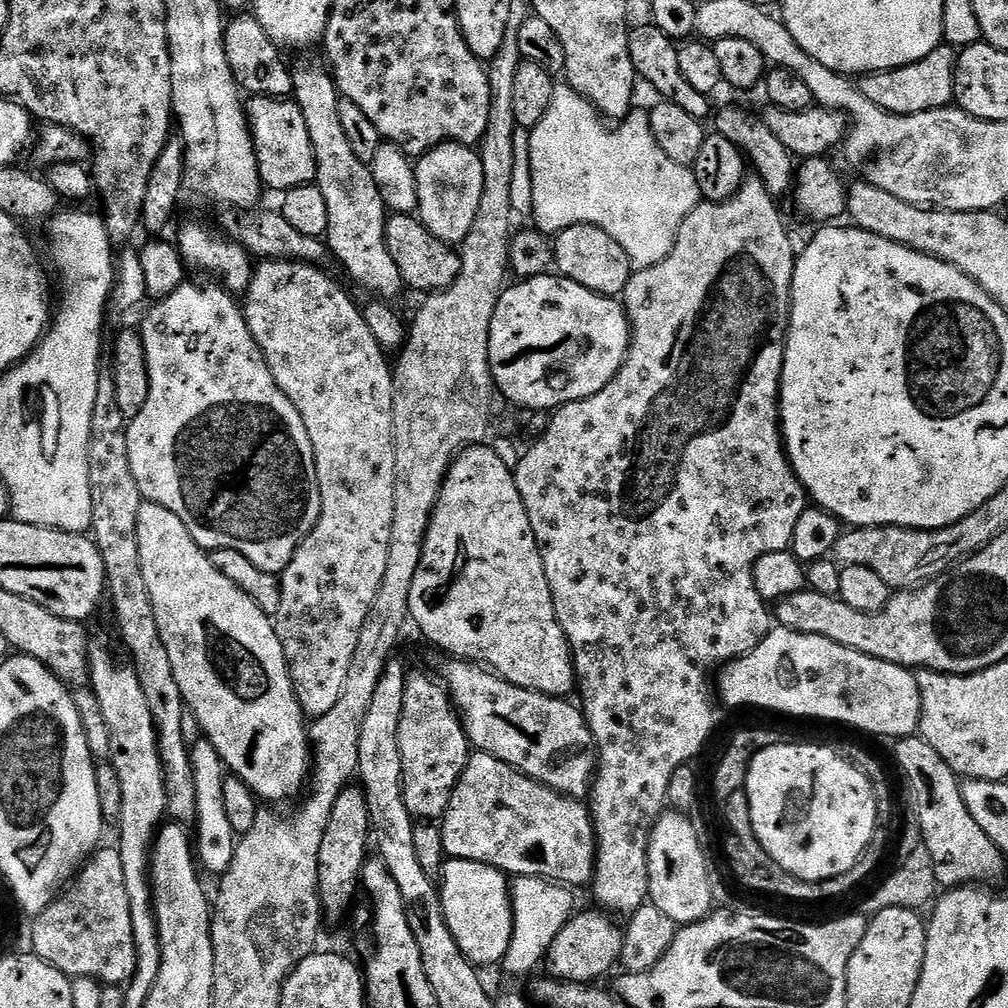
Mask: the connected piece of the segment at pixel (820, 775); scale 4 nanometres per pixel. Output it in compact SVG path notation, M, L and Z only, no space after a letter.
M782 742L778 746L770 746L766 750L762 750L752 759L748 767L746 791L750 802L750 822L754 826L754 834L758 838L758 842L762 842L762 850L766 850L766 854L770 854L770 858L774 858L774 862L778 862L778 866L782 866L782 870L803 880L829 880L838 874L846 874L846 870L850 870L850 866L854 866L854 862L858 862L858 858L862 858L866 846L870 846L870 842L874 838L874 830L878 827L874 790L866 778L866 774L861 772L855 764L851 764L839 751L823 748L820 744Z

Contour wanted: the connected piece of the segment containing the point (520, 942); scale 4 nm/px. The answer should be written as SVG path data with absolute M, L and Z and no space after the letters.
M517 876L511 881L510 891L514 926L510 946L506 946L502 968L512 976L528 976L539 964L541 967L545 963L554 938L558 938L558 930L562 930L562 926L566 926L566 922L573 916L573 889L543 880L541 876Z

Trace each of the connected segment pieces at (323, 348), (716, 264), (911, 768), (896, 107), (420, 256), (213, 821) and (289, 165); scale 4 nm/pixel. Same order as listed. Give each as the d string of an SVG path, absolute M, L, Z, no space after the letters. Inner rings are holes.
M265 260L255 265L252 281L248 291L242 296L242 311L254 342L258 342L260 353L270 366L270 374L274 374L274 382L278 382L278 390L294 402L298 414L302 418L302 426L306 426L306 434L310 434L310 446L316 459L316 473L320 487L320 517L310 530L308 537L301 542L290 566L280 576L282 586L282 610L274 617L276 633L282 642L282 650L288 659L290 678L294 686L294 694L302 706L305 717L315 718L330 714L331 708L342 695L342 686L346 683L346 673L350 671L350 662L354 662L354 649L358 647L358 634L362 634L362 622L366 622L366 614L370 614L370 606L374 606L374 598L378 594L378 586L382 586L382 574L386 574L386 558L390 554L390 526L394 526L394 478L396 463L394 462L394 442L392 441L392 374L389 357L379 342L370 334L370 326L366 326L363 311L324 273L323 267L315 264L302 264L298 260Z
M752 174L752 175L749 175L749 176L748 176L748 177L747 177L747 179L745 179L745 181L744 181L744 183L743 183L743 184L741 184L741 185L740 185L740 188L739 188L739 190L737 190L737 191L736 191L736 193L735 193L735 194L734 194L734 195L733 195L733 196L731 196L731 197L730 197L730 198L729 198L729 199L728 199L728 200L721 200L721 201L719 201L719 202L701 202L701 203L700 203L700 204L699 204L699 206L697 206L697 208L695 208L695 209L694 209L694 210L690 210L690 214L686 214L686 218L685 218L685 219L684 219L684 220L683 220L683 222L682 222L682 223L681 223L681 224L680 224L680 229L679 229L679 230L678 230L678 234L677 234L677 235L676 235L676 241L675 241L675 242L674 242L674 246L673 246L673 247L672 247L672 249L671 249L671 250L670 250L670 254L666 254L666 258L662 258L662 262L658 262L658 263L657 263L657 264L655 264L655 265L654 265L654 266L650 266L650 267L649 267L649 268L641 268L641 269L639 269L639 270L636 270L636 271L633 271L633 273L632 273L632 277L631 277L631 278L630 278L630 279L629 279L629 280L628 280L628 285L627 285L627 286L626 286L626 287L624 287L624 291L623 291L623 293L622 293L622 303L623 303L623 305L624 305L624 313L626 313L626 315L628 315L628 326L629 326L629 328L631 328L631 329L632 329L632 341L630 341L630 343L629 343L629 344L628 344L628 357L627 357L627 358L625 358L625 360L624 360L624 365L622 365L622 367L620 367L620 369L619 369L619 370L618 370L618 374L617 374L617 375L616 375L616 377L615 377L615 378L614 378L614 379L612 379L612 380L611 380L611 382L610 382L610 383L608 383L608 385L606 385L606 386L605 386L605 388L604 388L604 389L603 389L603 390L601 390L601 392L599 392L599 393L598 393L598 394L594 394L594 395L593 395L593 396L591 396L591 397L590 397L590 398L586 398L586 399L585 399L585 400L579 400L579 401L578 401L578 402L570 402L570 403L569 403L569 404L563 404L563 406L561 406L561 407L560 407L560 408L557 408L557 409L555 409L555 411L553 411L553 412L552 412L552 413L551 413L551 416L550 416L550 419L549 419L549 421L548 421L548 428L547 428L547 430L546 430L546 431L544 431L544 432L542 432L542 433L539 433L539 435L537 435L537 436L536 436L536 437L535 437L535 439L533 439L533 440L536 440L536 441L534 441L534 442L533 442L533 444L532 444L532 445L530 445L530 446L529 446L529 448L528 448L528 452L527 452L527 448L526 448L526 451L525 451L525 452L524 452L524 453L523 453L523 455L521 455L521 458L520 458L520 461L519 461L519 462L518 462L518 464L517 464L517 466L516 466L516 468L515 468L515 469L514 469L514 471L515 471L515 474L516 474L516 485L517 485L517 486L518 486L518 494L522 494L522 502L523 502L523 503L524 503L524 505L525 505L525 506L526 506L526 514L530 514L530 526L534 526L534 538L535 538L535 539L536 539L536 541L537 541L537 542L538 542L538 550L539 550L539 551L540 551L540 553L541 553L541 554L542 554L542 566L546 566L546 582L550 582L550 594L551 594L551 595L552 595L552 597L553 597L553 598L554 598L554 610L555 610L555 611L556 611L556 617L557 617L557 618L558 618L558 622L559 622L559 623L560 623L560 625L561 625L561 626L562 626L562 630L563 630L563 631L564 631L564 633L565 633L565 634L566 634L566 638L567 638L567 639L568 639L568 645L570 645L570 646L571 646L571 648L572 648L572 661L573 661L573 662L574 662L574 670L575 670L575 671L576 671L576 688L577 688L577 689L578 689L578 693L579 693L579 692L580 692L580 700L579 700L579 699L578 699L578 704L579 704L579 707L580 707L580 708L581 708L581 709L582 709L582 711L583 711L583 713L584 713L584 717L586 717L586 719L587 719L587 720L588 720L588 725L589 725L589 726L590 726L590 730L591 730L591 731L592 731L592 737L593 737L593 738L594 738L594 742L595 742L595 743L596 743L596 755L597 755L597 757L598 757L598 763L597 763L597 766L596 766L596 774L595 774L595 777L594 777L594 779L593 779L593 781L592 781L592 791L591 791L591 793L590 793L590 801L591 801L591 800L592 800L592 804L591 804L591 803L590 803L590 811L591 811L591 814L592 814L592 824L593 824L593 826L594 826L594 827L595 827L595 828L596 828L596 870L595 870L595 872L593 872L593 874L592 874L592 883L591 883L591 885L590 885L590 891L592 891L592 892L593 892L593 894L594 894L594 895L596 895L596 900L597 900L597 902L598 902L598 903L600 903L600 904L597 904L597 905L599 905L599 907L600 907L600 908L601 908L601 909L604 909L604 910L607 910L607 911L608 911L608 912L609 912L609 913L612 913L612 914L617 914L617 913L616 913L616 912L624 912L624 913L623 913L623 914L631 914L631 913L633 913L633 912L635 912L635 911L636 911L636 909L637 909L637 908L639 908L639 907L640 907L640 905L641 905L641 904L643 904L643 903L645 903L645 901L647 901L647 900L648 900L648 839L649 839L649 838L650 838L650 834L651 834L651 833L652 833L652 825L653 825L653 824L655 824L655 822L656 822L656 819L657 819L657 818L658 818L658 817L659 817L659 816L660 816L660 815L662 815L662 813L663 813L663 812L664 812L664 811L665 811L665 808L666 808L666 805L667 805L667 804L668 804L668 803L669 803L669 801L668 801L668 791L669 791L669 790L670 790L670 778L672 778L672 777L673 777L673 775L674 775L674 772L675 772L675 770L676 770L676 768L678 768L678 767L680 767L680 766L682 766L682 765L683 765L683 764L687 764L687 763L689 763L689 762L692 762L692 761L695 761L695 760L694 760L694 758L695 758L695 756L696 756L696 755L698 755L698 754L699 754L699 752L700 752L700 751L702 751L702 750L703 750L703 748L704 748L704 743L706 743L706 742L707 742L707 740L708 740L708 739L710 739L710 738L711 738L711 736L712 736L712 727L714 727L714 726L715 726L715 724L716 724L716 708L715 708L715 706L714 706L714 705L712 705L712 696L713 696L713 700L714 700L714 688L713 688L713 685L712 685L712 684L711 684L711 683L710 683L710 676L709 676L709 680L708 680L708 671L710 671L710 670L711 670L711 668L713 668L713 670L716 670L716 669L719 669L719 668L720 668L720 667L721 667L721 666L723 666L723 665L725 665L725 664L728 664L728 663L730 663L730 662L731 662L731 661L732 661L732 660L736 660L736 659L738 659L738 657L739 657L739 656L744 656L744 655L746 655L746 653L748 653L748 652L749 652L749 651L750 651L750 650L754 650L754 646L758 646L758 642L762 642L762 638L766 638L766 634L767 634L767 633L768 633L768 632L771 632L771 631L772 631L772 629L773 629L773 627L774 627L774 616L773 616L773 613L772 613L772 612L771 612L771 611L770 611L770 608L769 608L769 605L768 605L768 604L767 604L767 603L766 603L766 602L765 602L765 601L764 601L764 600L763 600L763 599L762 599L762 597L761 597L761 596L760 596L760 595L759 595L759 594L758 594L758 590L757 590L757 589L756 589L756 587L755 587L755 586L754 586L754 566L755 566L755 565L756 565L756 563L757 563L757 562L758 562L758 558L762 558L762 554L774 554L774 553L775 553L775 552L786 552L786 551L789 551L789 549L791 549L791 547L792 547L792 539L793 539L793 538L794 538L794 526L798 526L798 518L802 518L802 514L803 514L803 513L804 513L804 509L805 509L805 508L807 508L807 507L809 507L809 504L810 504L810 497L809 497L809 495L808 495L808 493L807 493L807 492L805 492L805 490L804 490L804 487L803 487L803 486L802 486L802 482L801 482L801 481L800 481L800 479L799 479L799 478L797 478L797 476L796 476L796 475L795 475L795 474L794 474L794 470L793 470L793 469L792 469L792 467L791 467L791 466L790 466L790 462L789 462L789 461L788 461L788 456L787 456L787 454L786 454L786 453L784 453L784 437L783 437L783 436L781 436L781 434L780 434L780 379L781 379L781 378L782 378L782 366L783 366L783 365L784 365L784 341L785 341L785 339L786 339L786 337L787 337L787 335L788 335L788 319L789 319L789 318L790 318L790 314L791 314L791 313L792 313L792 279L793 279L793 278L794 278L794 266L795 266L795 265L796 265L796 258L797 258L797 255L798 255L798 253L797 253L797 252L795 252L795 251L794 251L794 250L793 250L793 249L792 249L792 237L791 237L791 235L790 235L790 228L787 228L787 226L786 226L786 225L784 225L784 216L783 216L783 214L782 214L782 213L780 213L780 208L779 208L779 206L778 206L778 205L776 205L776 204L779 204L779 203L778 203L778 200L777 200L777 197L775 197L775 196L772 196L772 195L771 195L771 194L770 194L770 190L766 190L766 186L765 186L765 185L764 185L764 183L762 183L762 181L760 181L760 177L759 177L759 176L757 176L757 175L755 175L755 174Z
M919 734L905 736L897 739L895 744L896 764L908 775L908 788L912 791L917 806L920 807L916 812L915 823L920 830L922 846L930 850L930 859L934 861L937 885L941 889L951 890L961 886L972 886L977 882L992 882L988 880L994 879L1003 870L1006 856L998 850L998 846L994 846L994 842L990 842L990 838L986 838L982 826L978 826L978 822L970 818L970 810L962 800L961 777L957 776L954 770L950 770L946 762L942 762L942 754L938 754L938 750L934 750L934 746L930 746L930 742L926 742L923 736Z
M951 46L936 48L926 58L910 66L902 66L885 72L866 72L859 77L858 83L862 94L882 106L890 114L909 116L922 114L930 110L949 107L954 100L954 74L956 73L957 49Z
M393 212L386 222L386 250L398 266L405 285L416 292L431 294L440 292L455 280L460 273L460 254L453 245L442 242L426 230L426 226L415 215L407 212Z
M203 738L191 745L191 765L194 766L197 811L194 825L194 848L199 865L214 876L221 876L233 864L238 835L232 830L225 811L224 779L226 769L221 756L208 740Z
M249 95L246 111L261 185L265 189L273 188L277 194L283 194L294 186L313 183L316 178L314 146L310 142L310 133L306 131L306 118L302 118L302 110L298 110L295 100L283 96Z

